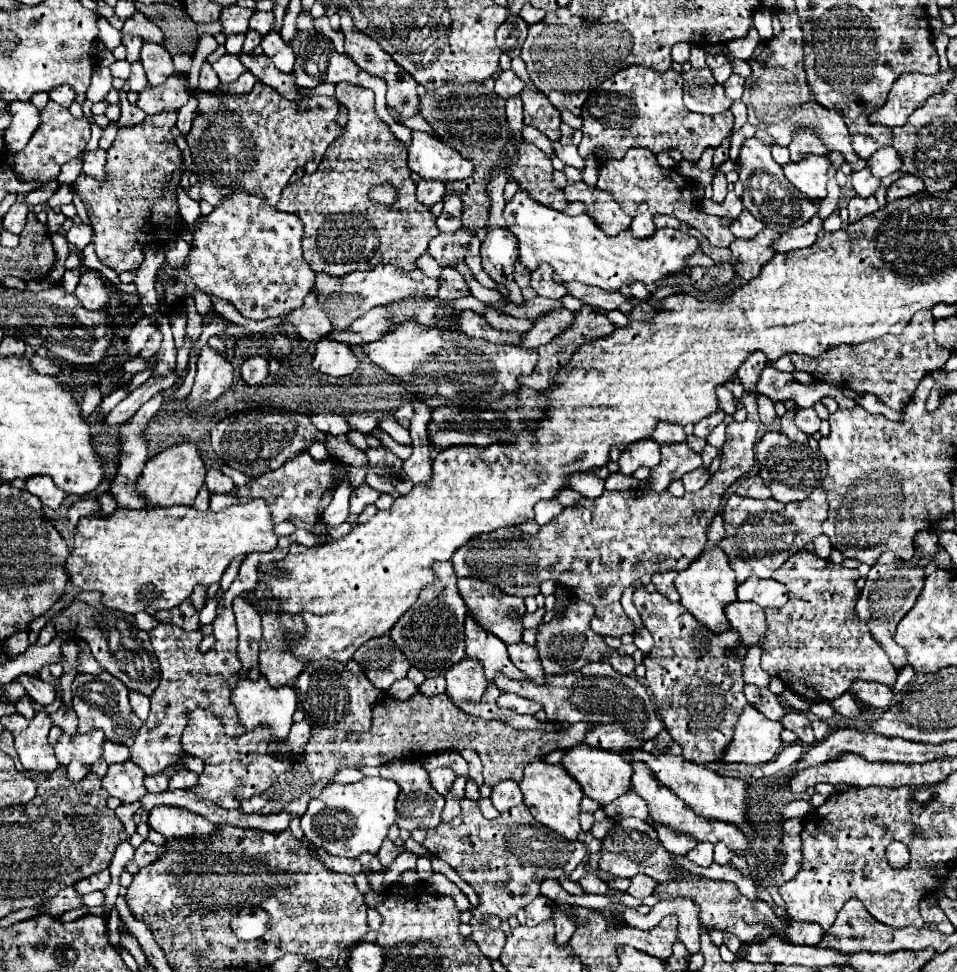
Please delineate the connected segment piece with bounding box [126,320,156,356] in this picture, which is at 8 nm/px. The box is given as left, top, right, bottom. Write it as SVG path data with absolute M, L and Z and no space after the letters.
M146 320L136 322L136 324L132 326L132 330L130 330L128 338L126 338L126 344L128 344L128 354L136 356L136 354L144 348L146 340L150 338L150 334L152 334L154 330L156 330L156 324L154 324L154 322L146 322Z

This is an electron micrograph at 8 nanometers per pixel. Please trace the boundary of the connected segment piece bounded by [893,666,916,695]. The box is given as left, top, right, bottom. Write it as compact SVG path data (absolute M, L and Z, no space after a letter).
M906 666L899 674L898 678L896 680L896 683L894 685L893 694L897 694L904 688L904 686L912 680L912 678L915 676L916 672L911 666Z

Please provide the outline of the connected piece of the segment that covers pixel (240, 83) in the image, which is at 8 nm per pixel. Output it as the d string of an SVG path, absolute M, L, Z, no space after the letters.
M248 70L232 84L232 90L236 88L236 90L244 90L244 92L250 92L252 90L252 86L254 86L254 82L256 82L256 76L252 76Z

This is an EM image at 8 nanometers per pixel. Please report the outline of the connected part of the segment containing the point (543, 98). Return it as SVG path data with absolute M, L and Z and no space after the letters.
M526 82L520 98L524 102L524 124L538 128L550 140L558 140L562 118L560 112L548 102L548 96L532 88L532 82Z

